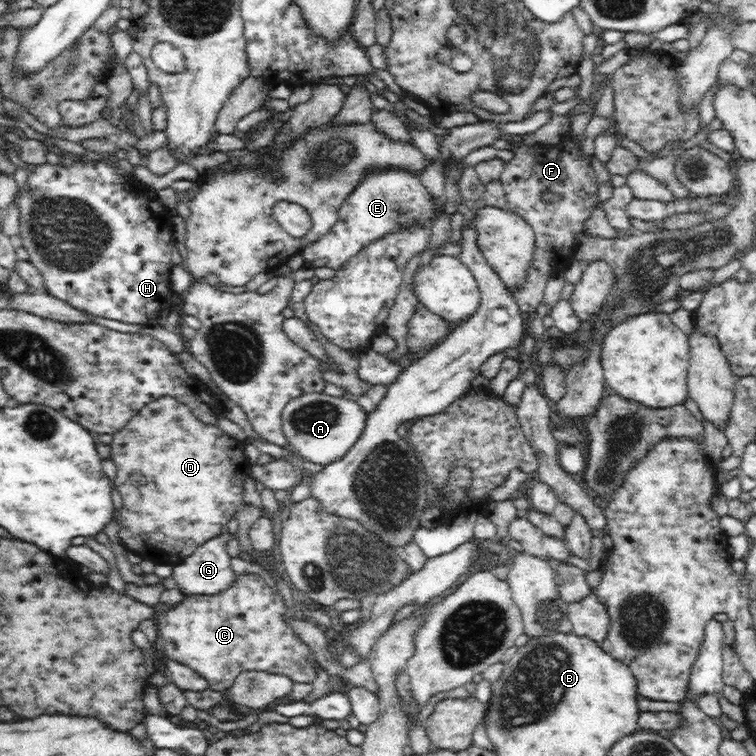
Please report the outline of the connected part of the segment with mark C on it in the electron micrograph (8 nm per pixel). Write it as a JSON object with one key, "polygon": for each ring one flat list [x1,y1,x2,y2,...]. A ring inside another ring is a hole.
{"polygon":[[244,572,239,574,237,580,234,580,228,588,224,588,224,590,220,590,216,594,185,595,176,606,168,608,167,611,164,611,164,614,158,615,154,620,157,627,157,634,162,638,162,642,164,642,164,654,166,654,166,658,188,666,188,668,191,668,208,681,210,689,221,692,226,688,230,688,234,684,236,677,244,671,264,671,266,673,284,675,284,677,290,678,293,683,312,684,314,682,317,678,317,672,310,662,310,657,313,656,312,649,302,642,302,639,294,632,294,629,285,621,285,618,289,618,290,615,290,608,285,605,284,597,280,595,279,590,272,589,268,585,268,582,260,577,260,575]]}

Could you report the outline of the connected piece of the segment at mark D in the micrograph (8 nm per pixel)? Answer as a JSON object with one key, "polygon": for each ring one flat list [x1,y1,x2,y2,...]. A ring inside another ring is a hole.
{"polygon":[[170,396,143,406,124,428,115,432,109,444,116,468,116,490,124,502,122,529,119,536,124,546,143,559,150,559,156,565,174,562,190,556,196,548,228,531,228,523,238,510,244,498,244,482,250,475,250,462,244,454,245,442,238,441,222,431,218,425,206,424,198,420,185,404],[140,472,146,476,144,486,132,486,128,476]]}

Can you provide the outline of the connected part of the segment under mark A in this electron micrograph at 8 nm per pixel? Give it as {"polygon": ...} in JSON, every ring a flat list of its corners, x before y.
{"polygon":[[313,392,288,401,281,416,281,427,288,439,288,448,296,456,314,464,327,465,342,458,352,448,364,430,367,416,356,398]]}

